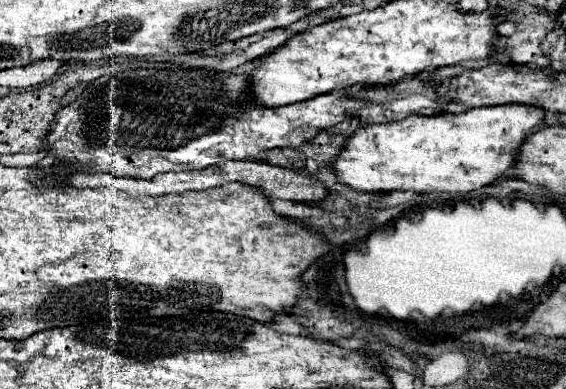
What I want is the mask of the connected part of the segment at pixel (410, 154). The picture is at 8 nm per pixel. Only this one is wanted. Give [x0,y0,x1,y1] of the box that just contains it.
[327,104,543,192]

